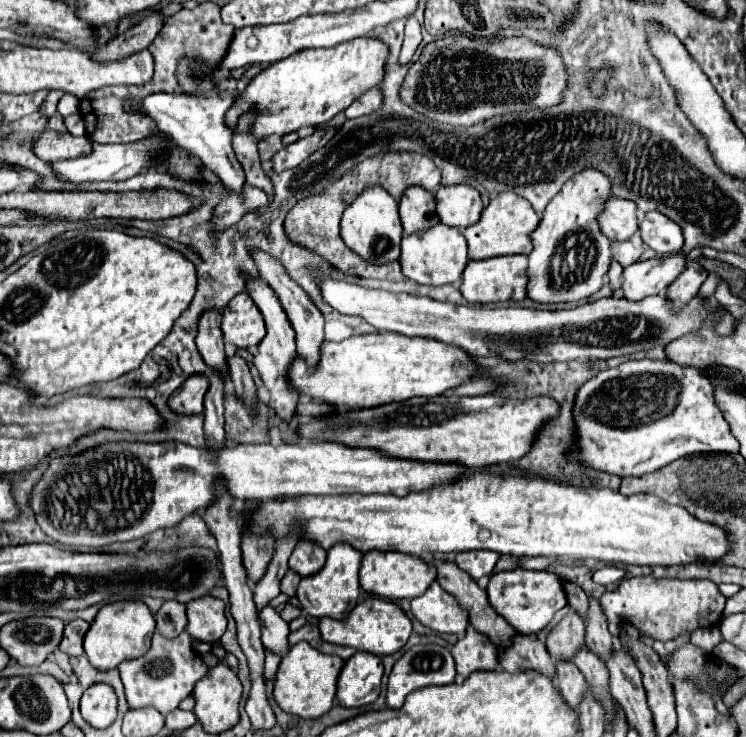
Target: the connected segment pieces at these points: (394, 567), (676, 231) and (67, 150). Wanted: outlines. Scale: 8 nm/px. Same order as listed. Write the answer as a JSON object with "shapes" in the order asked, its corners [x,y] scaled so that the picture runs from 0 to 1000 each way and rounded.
{"shapes":[[[[492,749],[487,754],[481,792],[492,806],[503,806],[511,811],[559,811],[564,809],[578,790],[586,784],[586,771],[567,763],[556,754],[543,754],[538,749]]],[[[867,288],[857,301],[862,328],[883,345],[902,345],[916,336],[913,309],[886,288]]],[[[58,176],[42,198],[44,209],[60,220],[76,220],[90,214],[106,214],[122,206],[122,190],[117,185],[82,182],[74,176]]]]}

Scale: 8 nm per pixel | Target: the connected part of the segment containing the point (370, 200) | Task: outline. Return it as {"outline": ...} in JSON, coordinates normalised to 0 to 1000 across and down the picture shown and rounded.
{"outline":[[[495,250],[460,288],[457,296],[457,323],[462,331],[479,342],[484,350],[500,358],[516,358],[532,353],[538,331],[538,301],[532,288],[532,271],[508,250]]]}

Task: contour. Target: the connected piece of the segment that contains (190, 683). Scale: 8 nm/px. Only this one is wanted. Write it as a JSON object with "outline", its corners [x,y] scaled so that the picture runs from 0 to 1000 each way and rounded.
{"outline":[[[208,858],[205,874],[194,890],[181,893],[181,896],[168,896],[160,904],[173,958],[176,961],[205,958],[216,969],[227,969],[229,963],[235,963],[240,958],[240,953],[256,942],[261,925],[269,923],[277,909],[280,906],[275,904],[269,890],[264,885],[259,885],[256,863],[251,858],[240,860],[232,868],[218,866]]]}

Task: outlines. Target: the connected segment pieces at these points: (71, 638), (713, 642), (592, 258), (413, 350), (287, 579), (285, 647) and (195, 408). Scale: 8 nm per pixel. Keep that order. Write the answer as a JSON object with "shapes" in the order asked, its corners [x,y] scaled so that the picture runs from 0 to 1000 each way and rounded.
{"shapes":[[[[95,841],[87,849],[82,882],[92,890],[109,890],[111,887],[111,863],[114,863],[117,852],[119,852],[119,847],[114,841]]],[[[956,849],[956,852],[937,852],[937,855],[929,858],[929,874],[945,879],[948,885],[953,885],[966,868],[969,868],[969,860],[966,860],[966,855],[961,849]]],[[[790,228],[768,239],[733,277],[723,307],[709,318],[714,339],[706,361],[706,404],[717,410],[771,410],[806,393],[819,358],[819,331],[803,312],[800,288],[814,269],[819,269],[819,247],[811,236]]],[[[489,453],[471,456],[457,464],[433,464],[430,486],[422,499],[412,497],[403,483],[395,483],[385,502],[385,516],[393,529],[430,543],[441,551],[460,554],[500,554],[505,548],[521,548],[527,543],[548,543],[556,537],[580,540],[602,526],[615,524],[621,516],[631,516],[639,494],[618,478],[570,459],[548,459],[538,453]]],[[[385,776],[385,779],[379,782],[379,787],[377,787],[377,803],[382,803],[385,809],[395,809],[398,795],[401,795],[401,787],[403,787],[403,784],[398,784],[395,776]]],[[[363,822],[353,825],[347,836],[350,836],[350,855],[353,855],[353,863],[350,863],[353,877],[379,893],[387,885],[387,871],[385,871],[385,863],[390,858],[387,847]]],[[[256,510],[237,526],[237,532],[229,535],[227,540],[227,554],[237,562],[269,562],[272,559],[272,537],[277,532],[277,510]]]]}

